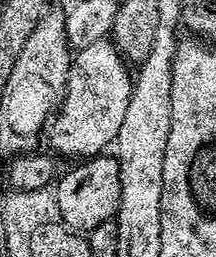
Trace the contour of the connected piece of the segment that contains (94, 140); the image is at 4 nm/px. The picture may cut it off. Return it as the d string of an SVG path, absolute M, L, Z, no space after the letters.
M100 40L94 46L86 46L75 53L74 63L68 71L64 101L46 132L46 140L52 143L53 153L64 158L91 158L101 155L107 149L104 147L115 141L132 93L134 76L127 67L129 65L116 45L108 40Z

